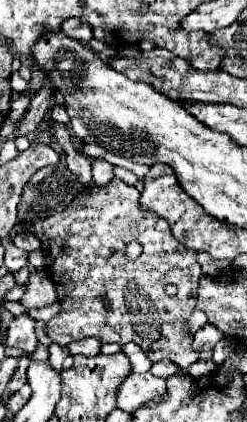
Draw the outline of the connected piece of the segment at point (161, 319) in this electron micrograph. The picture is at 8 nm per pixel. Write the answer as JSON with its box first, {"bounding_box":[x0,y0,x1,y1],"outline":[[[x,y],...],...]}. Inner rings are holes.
{"bounding_box":[25,178,201,370],"outline":[[[113,178],[107,188],[93,186],[93,192],[79,204],[71,204],[67,206],[67,210],[47,218],[31,218],[31,224],[25,224],[41,240],[41,246],[47,254],[47,270],[51,270],[51,278],[61,302],[61,312],[53,320],[49,320],[45,328],[51,342],[67,346],[73,340],[81,340],[87,336],[93,336],[101,342],[135,342],[151,362],[169,358],[181,370],[197,360],[197,354],[191,350],[193,340],[187,332],[187,316],[195,308],[195,292],[201,278],[201,266],[195,260],[195,252],[187,250],[171,234],[171,228],[163,218],[149,210],[143,210],[135,186],[127,186],[125,182]],[[131,240],[137,240],[143,248],[143,254],[135,262],[129,262],[125,258],[125,246]],[[167,284],[175,284],[179,288],[175,296],[165,294]]]}

